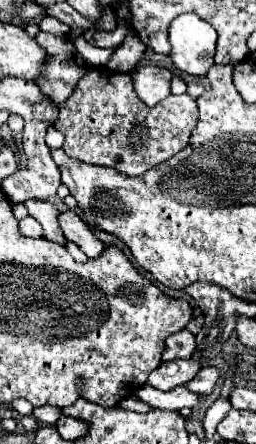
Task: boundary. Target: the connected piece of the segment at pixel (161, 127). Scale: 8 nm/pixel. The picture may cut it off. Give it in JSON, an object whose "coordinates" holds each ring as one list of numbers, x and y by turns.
{"coordinates":[[96,68,84,74,82,82,78,82,78,90,60,104,54,128,64,134,66,142,62,150,70,158,84,164,112,166,128,176,140,176,186,148,196,122,198,106,192,96,170,94,158,106,150,108,134,94,130,74]]}

